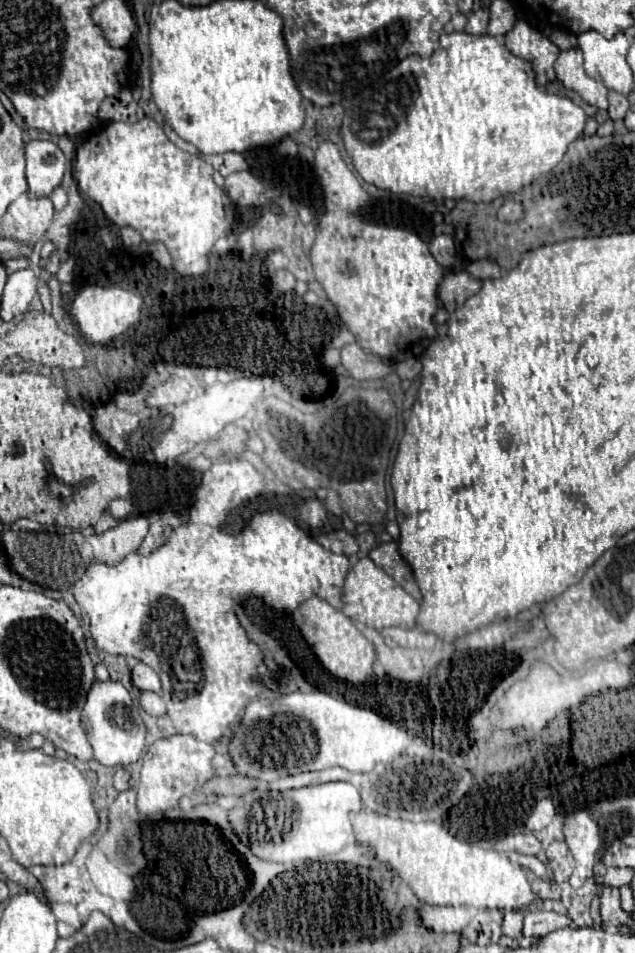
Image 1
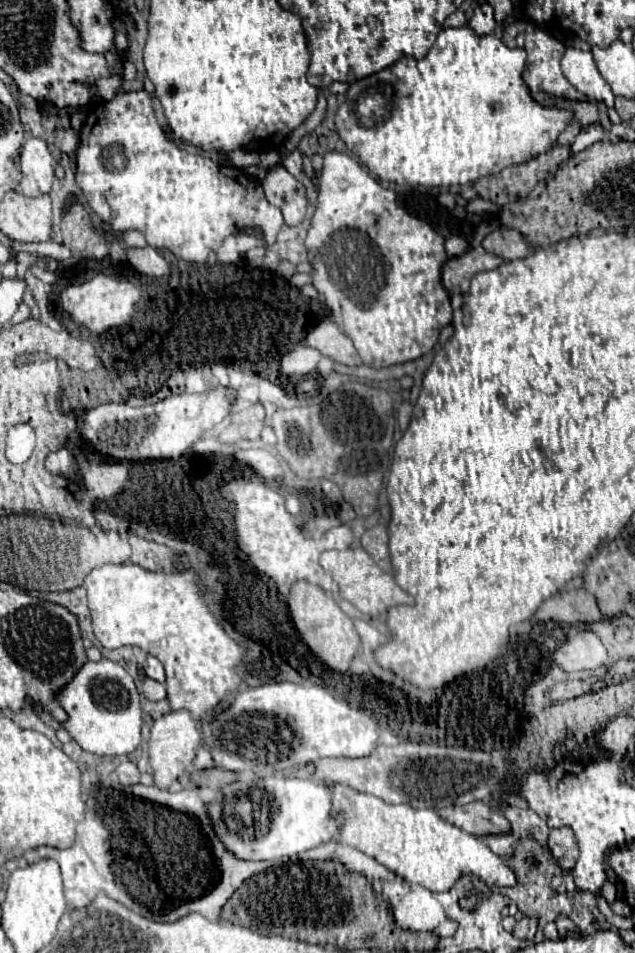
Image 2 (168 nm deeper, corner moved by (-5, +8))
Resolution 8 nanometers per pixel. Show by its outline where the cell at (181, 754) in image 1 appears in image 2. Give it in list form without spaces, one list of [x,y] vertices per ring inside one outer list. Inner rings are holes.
[[[177,710],[155,720],[155,726],[151,728],[151,738],[149,738],[149,766],[153,770],[153,780],[157,788],[169,790],[169,786],[177,778],[181,778],[185,772],[191,770],[197,750],[203,746],[201,736],[203,734],[197,722],[191,718],[187,710]]]

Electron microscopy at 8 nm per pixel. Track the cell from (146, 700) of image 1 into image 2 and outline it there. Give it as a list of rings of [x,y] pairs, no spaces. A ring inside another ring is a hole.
[[[145,678],[145,682],[143,682],[143,694],[145,694],[147,700],[153,700],[153,702],[165,700],[165,684],[159,684],[159,682],[151,680],[151,678]]]

